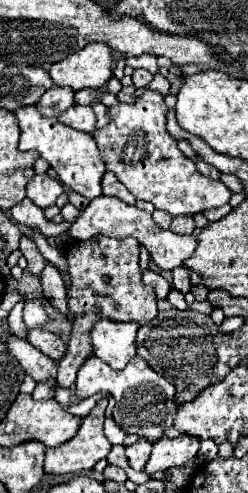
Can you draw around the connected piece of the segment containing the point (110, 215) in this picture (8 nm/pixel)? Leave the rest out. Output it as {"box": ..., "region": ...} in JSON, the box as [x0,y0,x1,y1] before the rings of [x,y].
{"box":[72,195,196,271],"region":[[[104,195],[92,199],[90,205],[80,211],[80,215],[76,217],[76,221],[72,225],[72,237],[78,241],[86,241],[96,235],[108,235],[114,239],[134,237],[150,251],[152,261],[160,269],[168,269],[168,271],[172,271],[174,267],[180,267],[184,263],[184,259],[190,259],[196,251],[196,235],[174,235],[172,231],[164,231],[164,229],[156,227],[150,213],[138,209],[136,205],[126,205],[124,201],[120,201],[116,197],[104,197]]]}

